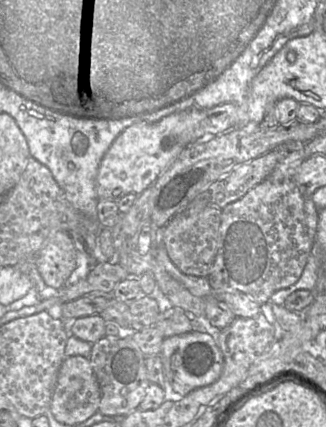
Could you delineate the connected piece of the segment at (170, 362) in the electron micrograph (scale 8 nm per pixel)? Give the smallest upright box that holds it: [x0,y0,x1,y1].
[160,331,224,397]

